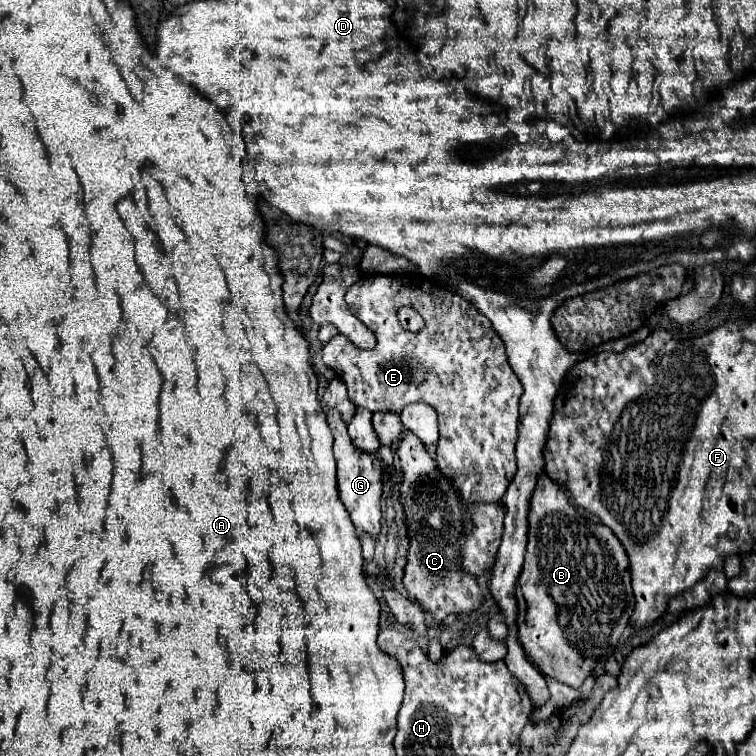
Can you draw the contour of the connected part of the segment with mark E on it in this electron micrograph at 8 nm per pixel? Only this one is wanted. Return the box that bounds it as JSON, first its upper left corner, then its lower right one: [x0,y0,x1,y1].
[324,274,522,504]

